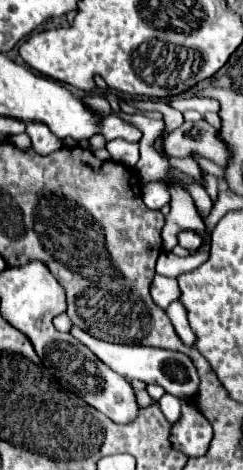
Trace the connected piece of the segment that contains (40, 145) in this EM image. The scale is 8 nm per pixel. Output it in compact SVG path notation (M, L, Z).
M28 122L26 134L32 140L32 148L42 156L46 156L46 154L64 146L62 140L56 138L56 134L50 128L46 128L46 124L40 124L40 122Z

